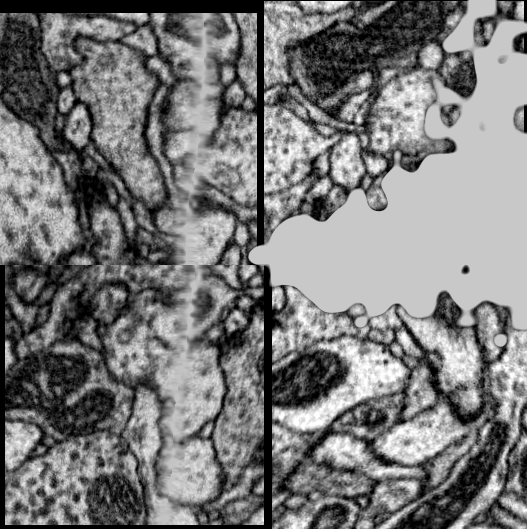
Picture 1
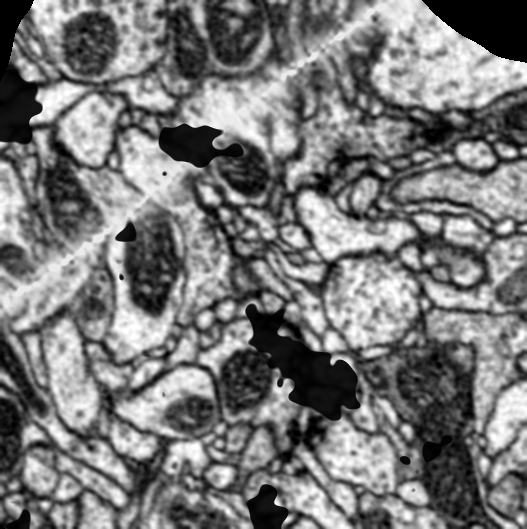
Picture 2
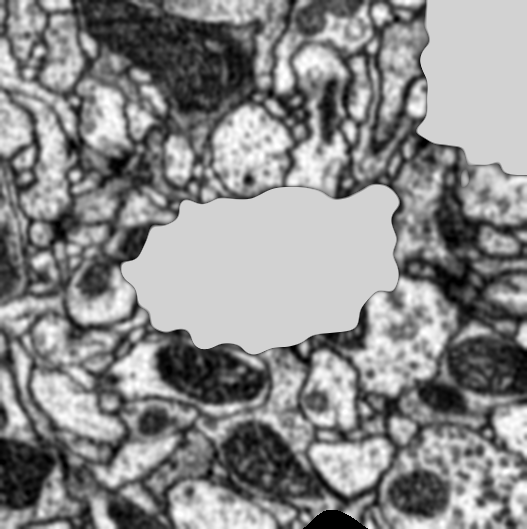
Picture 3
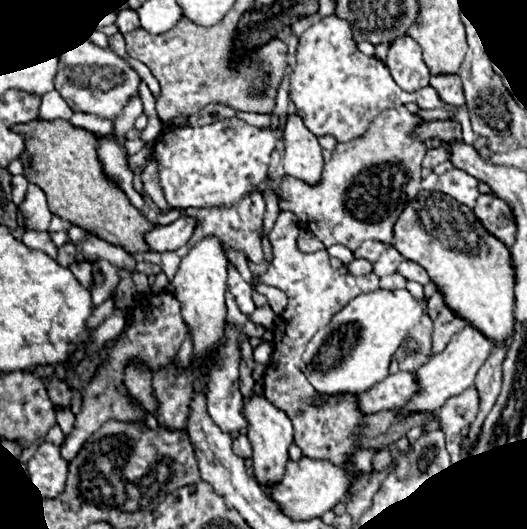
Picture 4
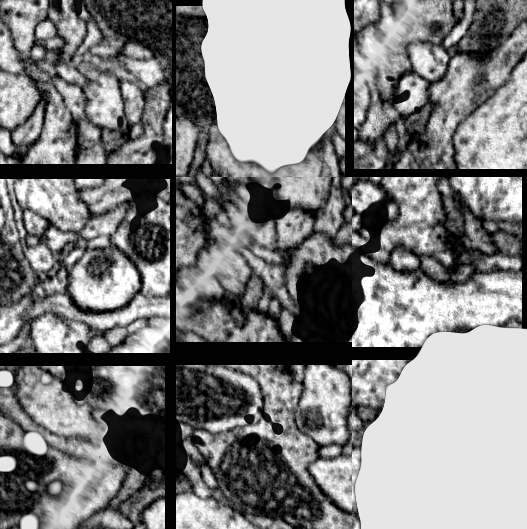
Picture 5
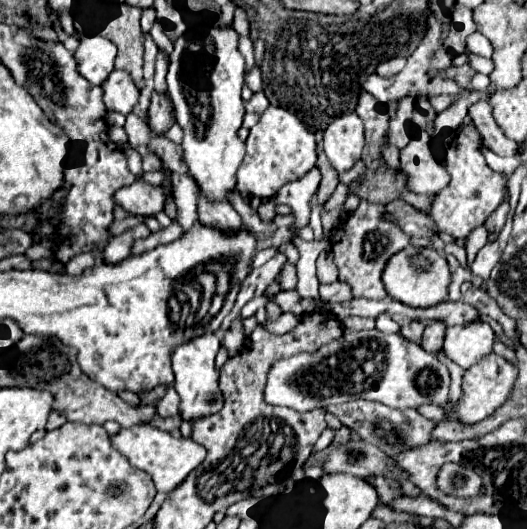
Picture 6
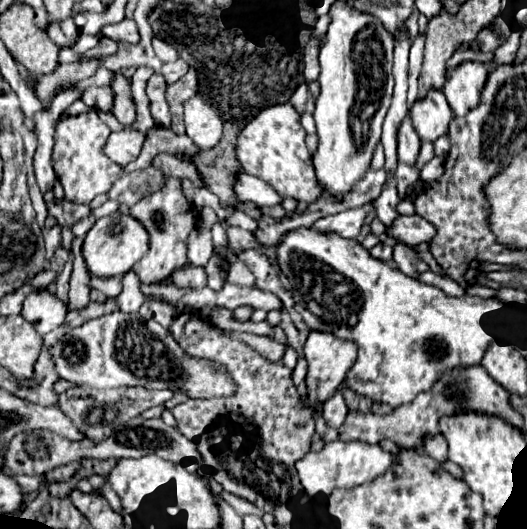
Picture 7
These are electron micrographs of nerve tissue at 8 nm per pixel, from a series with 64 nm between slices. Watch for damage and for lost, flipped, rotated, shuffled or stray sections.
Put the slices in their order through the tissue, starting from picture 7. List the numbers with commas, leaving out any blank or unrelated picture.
7, 6, 5, 3, 2, 1, 4

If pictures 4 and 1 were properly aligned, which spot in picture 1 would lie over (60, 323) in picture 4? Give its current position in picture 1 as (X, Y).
(51, 248)

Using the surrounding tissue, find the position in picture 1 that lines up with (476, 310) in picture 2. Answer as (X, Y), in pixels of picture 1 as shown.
(241, 51)

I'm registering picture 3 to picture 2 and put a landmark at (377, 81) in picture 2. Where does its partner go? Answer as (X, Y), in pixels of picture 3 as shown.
(466, 221)

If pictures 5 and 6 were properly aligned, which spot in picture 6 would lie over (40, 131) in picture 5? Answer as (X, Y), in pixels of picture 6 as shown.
(486, 150)

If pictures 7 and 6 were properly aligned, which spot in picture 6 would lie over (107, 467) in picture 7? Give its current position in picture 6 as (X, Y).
(386, 490)

